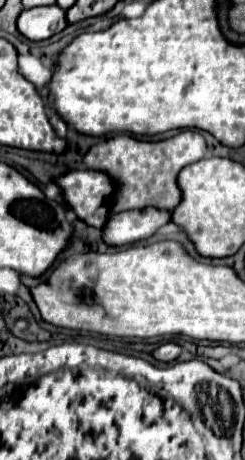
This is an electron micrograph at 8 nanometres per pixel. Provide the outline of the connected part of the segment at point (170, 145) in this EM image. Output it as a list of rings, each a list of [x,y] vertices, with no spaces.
[[[185,129],[177,135],[173,135],[169,139],[161,139],[161,141],[141,141],[141,139],[135,139],[131,135],[117,133],[117,135],[109,135],[109,137],[101,139],[97,145],[93,145],[85,155],[85,165],[89,169],[107,171],[119,183],[119,187],[113,195],[111,213],[121,213],[121,211],[129,211],[129,209],[145,209],[145,207],[175,209],[175,205],[181,203],[181,189],[177,185],[179,171],[185,165],[191,165],[191,163],[203,159],[205,155],[207,155],[207,143],[205,143],[203,135],[199,131],[193,131],[193,129]]]

